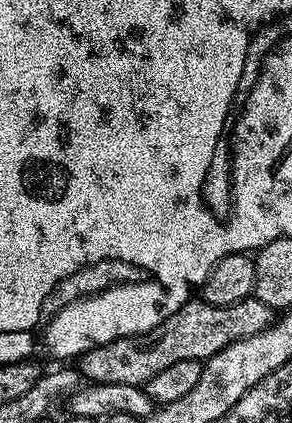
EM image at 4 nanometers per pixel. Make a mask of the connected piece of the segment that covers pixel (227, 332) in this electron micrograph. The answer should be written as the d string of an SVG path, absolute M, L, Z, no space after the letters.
M251 294L247 300L236 302L232 306L212 306L201 298L192 298L176 314L164 318L160 326L148 330L142 336L116 338L116 342L104 342L83 356L77 357L76 371L83 381L92 384L124 382L128 386L145 386L148 378L160 374L167 366L175 362L189 360L211 360L224 346L252 338L269 328L276 319L275 309L264 306L264 302Z

